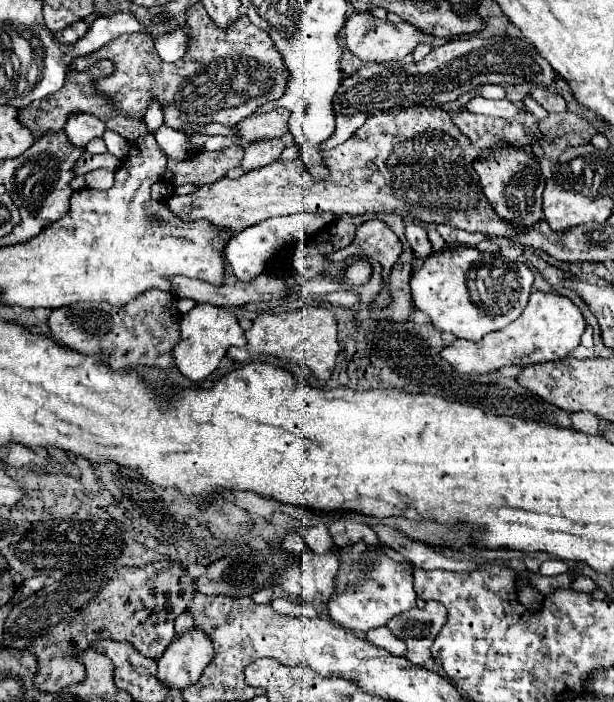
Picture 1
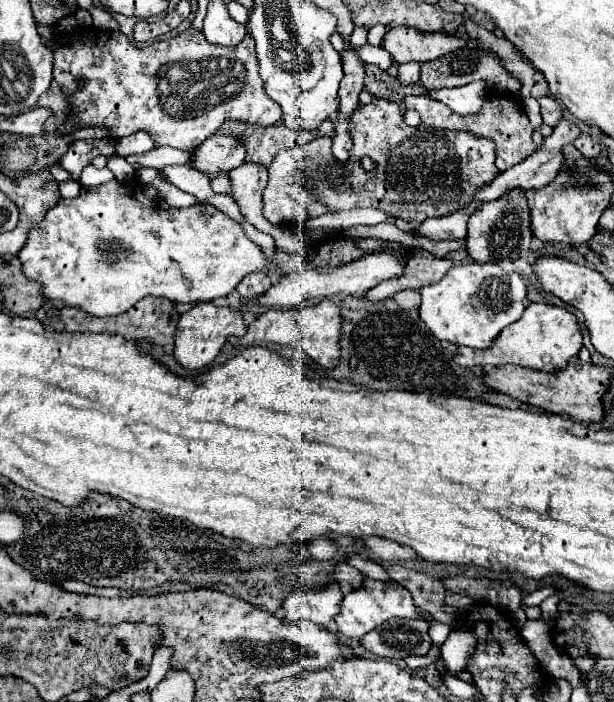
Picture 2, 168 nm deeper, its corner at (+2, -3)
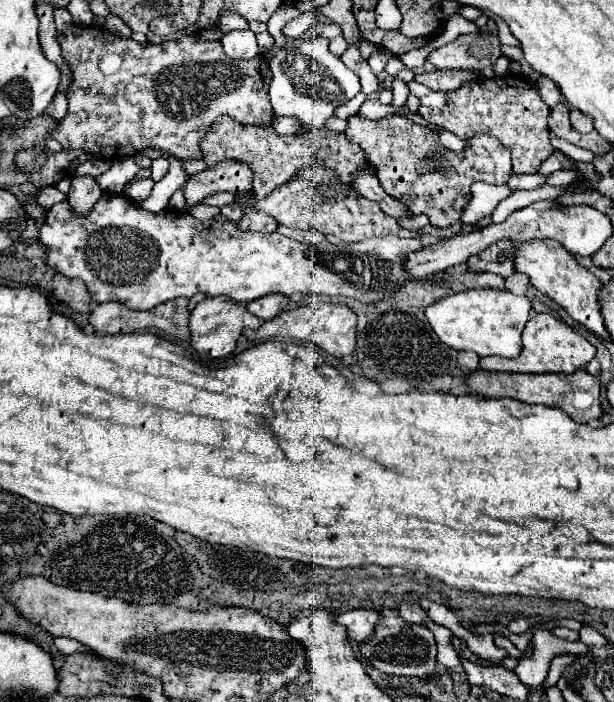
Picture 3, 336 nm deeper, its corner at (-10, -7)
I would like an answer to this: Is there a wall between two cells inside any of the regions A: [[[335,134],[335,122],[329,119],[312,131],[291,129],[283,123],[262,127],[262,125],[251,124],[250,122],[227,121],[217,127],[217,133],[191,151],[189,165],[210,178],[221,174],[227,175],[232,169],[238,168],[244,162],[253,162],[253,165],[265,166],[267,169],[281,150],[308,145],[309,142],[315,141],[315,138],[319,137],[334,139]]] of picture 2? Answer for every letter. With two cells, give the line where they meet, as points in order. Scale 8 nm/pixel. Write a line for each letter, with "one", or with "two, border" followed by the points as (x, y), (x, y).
A: two, border (217, 133), (233, 136), (244, 147), (245, 161)

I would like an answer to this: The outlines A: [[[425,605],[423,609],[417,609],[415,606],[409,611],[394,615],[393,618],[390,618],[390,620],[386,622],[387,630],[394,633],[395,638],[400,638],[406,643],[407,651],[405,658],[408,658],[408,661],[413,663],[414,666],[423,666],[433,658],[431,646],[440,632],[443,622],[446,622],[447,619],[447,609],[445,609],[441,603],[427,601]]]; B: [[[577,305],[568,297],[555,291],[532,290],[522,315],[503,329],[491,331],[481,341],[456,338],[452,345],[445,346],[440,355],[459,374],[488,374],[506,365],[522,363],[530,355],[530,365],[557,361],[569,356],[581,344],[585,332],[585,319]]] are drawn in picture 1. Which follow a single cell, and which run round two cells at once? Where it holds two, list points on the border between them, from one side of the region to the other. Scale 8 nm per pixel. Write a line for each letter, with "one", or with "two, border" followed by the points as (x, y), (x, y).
A: one
B: one

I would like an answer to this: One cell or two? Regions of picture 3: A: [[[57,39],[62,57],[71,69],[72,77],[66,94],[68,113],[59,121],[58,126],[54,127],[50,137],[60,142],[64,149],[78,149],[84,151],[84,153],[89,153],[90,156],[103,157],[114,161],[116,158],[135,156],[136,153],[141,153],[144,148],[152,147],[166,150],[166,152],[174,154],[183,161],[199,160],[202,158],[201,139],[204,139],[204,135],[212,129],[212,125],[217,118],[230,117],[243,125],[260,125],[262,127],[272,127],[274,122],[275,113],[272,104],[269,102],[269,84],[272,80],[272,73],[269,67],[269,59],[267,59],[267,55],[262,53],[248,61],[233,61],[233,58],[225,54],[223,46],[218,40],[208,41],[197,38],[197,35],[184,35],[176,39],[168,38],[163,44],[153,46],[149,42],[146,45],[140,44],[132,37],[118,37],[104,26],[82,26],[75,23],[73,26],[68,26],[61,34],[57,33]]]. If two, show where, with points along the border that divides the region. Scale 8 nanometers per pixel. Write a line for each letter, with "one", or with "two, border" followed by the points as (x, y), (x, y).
A: one

